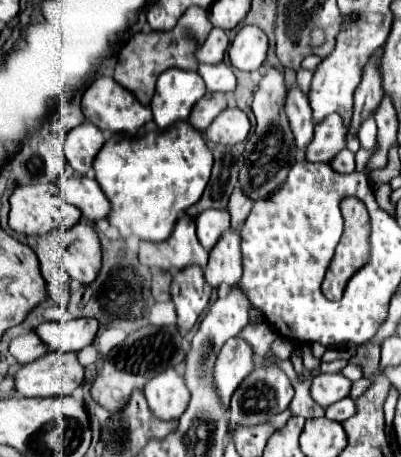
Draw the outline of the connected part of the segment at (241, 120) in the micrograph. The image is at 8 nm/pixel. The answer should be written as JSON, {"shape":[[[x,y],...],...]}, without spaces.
{"shape":[[[226,107],[206,129],[208,141],[220,145],[236,145],[246,139],[250,131],[250,121],[246,113],[238,107]]]}

